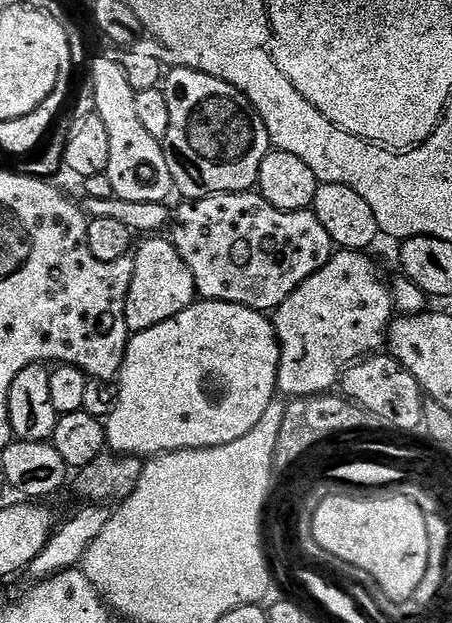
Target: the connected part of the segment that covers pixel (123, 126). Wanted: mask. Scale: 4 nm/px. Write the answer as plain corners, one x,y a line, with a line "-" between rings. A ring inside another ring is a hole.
97,58
93,62
93,102
95,113
107,124
107,130
111,135
111,160
107,162
105,174
111,180
113,193
125,201
153,201
165,202
174,197
173,164
171,154
163,145
162,139
156,138
147,130
143,120
139,118
137,92
131,86
125,71
124,61
117,58

